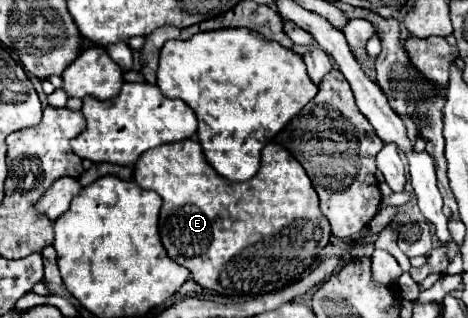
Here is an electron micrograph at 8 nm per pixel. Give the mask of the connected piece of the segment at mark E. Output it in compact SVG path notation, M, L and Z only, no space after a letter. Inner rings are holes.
M190 138L190 140L184 140L184 142L174 142L174 144L166 144L166 146L158 146L158 148L152 148L150 152L144 152L144 156L136 162L134 166L134 180L140 188L144 190L154 190L156 194L162 196L162 210L160 210L160 238L162 238L162 244L168 252L168 256L186 266L190 272L192 272L192 278L202 286L202 288L208 288L208 290L214 290L218 294L226 294L230 298L256 298L256 296L262 296L262 294L270 294L270 292L278 292L278 290L284 290L288 286L292 286L296 280L300 280L308 270L314 270L316 268L316 262L318 262L318 254L320 250L328 244L328 224L326 224L326 218L322 216L320 208L318 208L318 194L314 192L314 186L310 184L310 178L306 176L304 168L298 164L298 160L294 160L294 156L290 156L290 152L286 152L286 148L282 148L280 144L276 142L270 142L266 144L266 148L262 150L262 166L258 170L258 174L248 180L248 182L228 182L226 178L218 176L214 172L214 168L210 168L210 164L204 160L204 154L202 154L202 148L198 144L198 140Z

